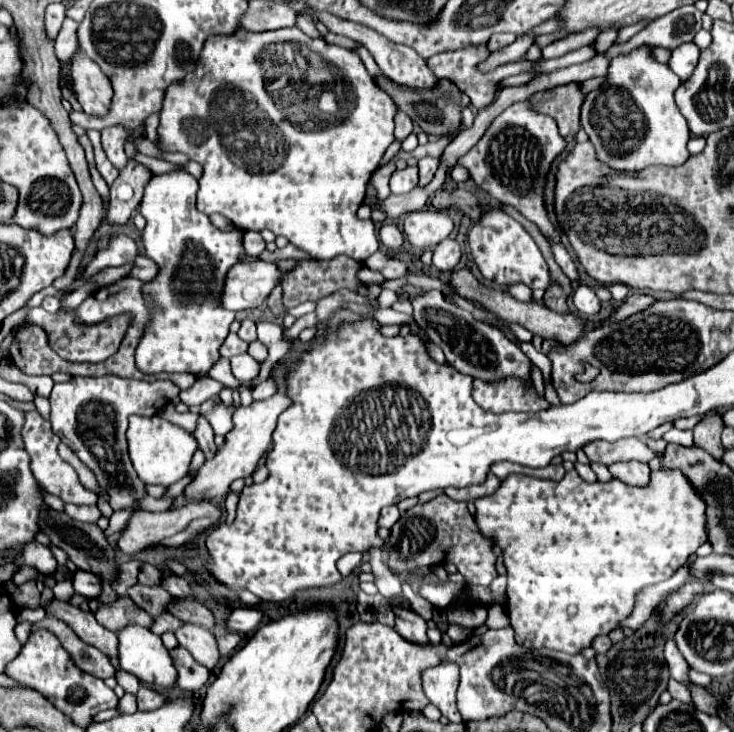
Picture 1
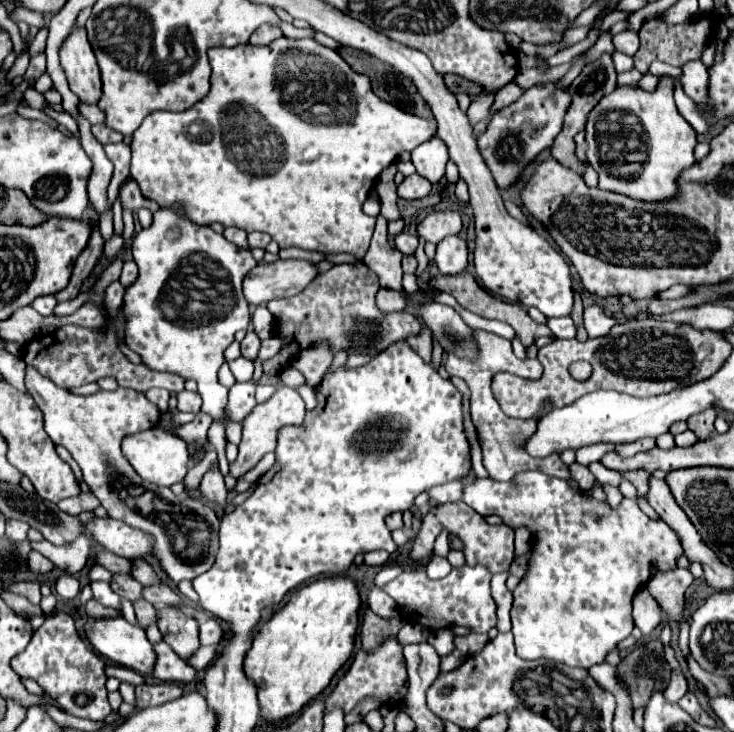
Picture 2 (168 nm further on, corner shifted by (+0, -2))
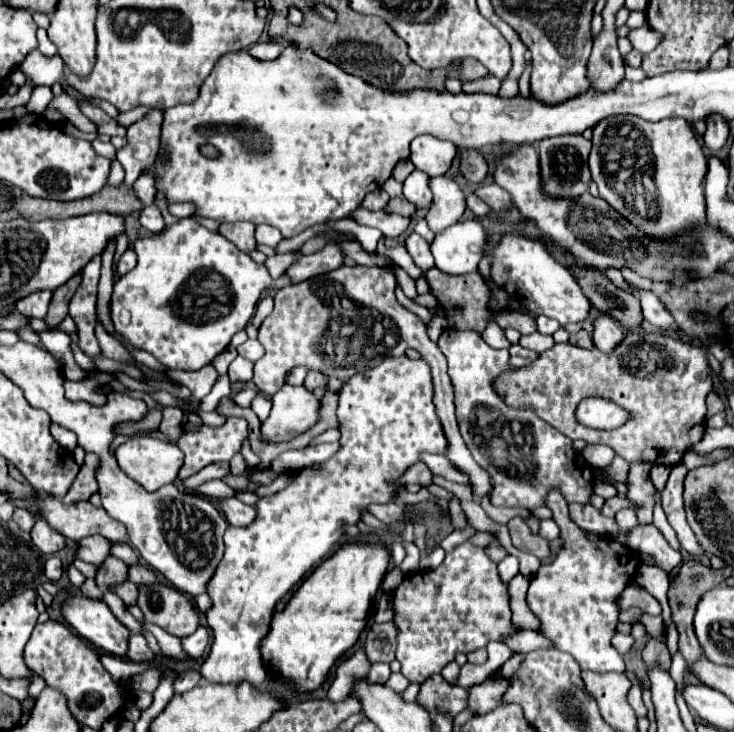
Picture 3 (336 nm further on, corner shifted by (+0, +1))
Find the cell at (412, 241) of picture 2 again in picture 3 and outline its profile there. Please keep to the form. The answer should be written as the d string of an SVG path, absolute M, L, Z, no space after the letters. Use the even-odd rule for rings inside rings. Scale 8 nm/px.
M412 233L408 239L406 239L406 249L408 253L412 255L414 263L420 267L420 269L430 269L434 267L434 257L430 253L430 243L426 239L422 239L418 233Z

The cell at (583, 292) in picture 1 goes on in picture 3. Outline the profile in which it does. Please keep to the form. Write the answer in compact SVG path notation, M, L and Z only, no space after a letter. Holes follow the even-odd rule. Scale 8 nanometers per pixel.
M598 315L594 321L594 333L592 333L592 341L596 345L596 349L602 349L602 353L610 355L620 341L624 339L626 331L608 315Z

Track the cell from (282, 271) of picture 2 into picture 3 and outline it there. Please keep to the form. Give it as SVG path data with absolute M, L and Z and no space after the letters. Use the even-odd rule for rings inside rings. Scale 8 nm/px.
M328 243L324 249L312 255L302 255L288 267L286 273L292 277L294 283L300 283L310 277L330 273L332 269L338 269L342 263L344 263L344 251L336 243Z

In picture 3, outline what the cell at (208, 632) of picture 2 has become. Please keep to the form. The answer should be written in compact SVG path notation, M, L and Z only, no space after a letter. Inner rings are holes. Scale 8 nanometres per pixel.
M198 627L196 633L180 639L182 649L190 655L190 657L202 657L206 645L208 645L208 629L206 627Z

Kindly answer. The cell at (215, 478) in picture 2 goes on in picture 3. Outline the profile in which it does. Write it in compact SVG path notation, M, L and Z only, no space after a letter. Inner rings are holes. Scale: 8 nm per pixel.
M224 499L220 505L222 505L222 511L224 511L230 525L244 527L256 519L256 509L250 505L244 505L238 499Z

